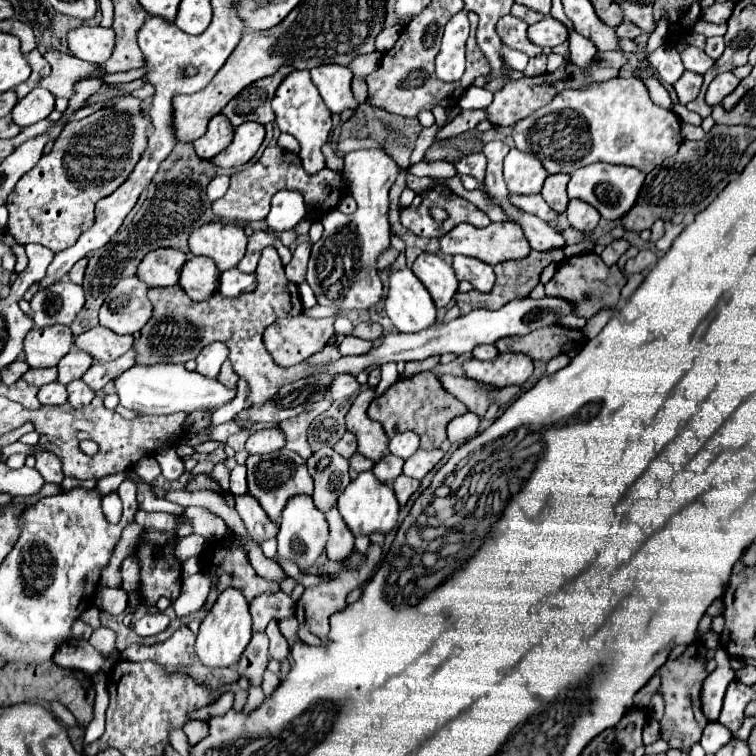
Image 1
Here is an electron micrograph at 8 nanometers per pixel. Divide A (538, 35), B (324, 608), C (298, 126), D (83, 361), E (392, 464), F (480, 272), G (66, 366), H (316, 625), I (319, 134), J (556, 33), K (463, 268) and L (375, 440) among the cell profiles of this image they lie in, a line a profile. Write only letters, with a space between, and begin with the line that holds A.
A J
B H
C I
D G
E
F K
L

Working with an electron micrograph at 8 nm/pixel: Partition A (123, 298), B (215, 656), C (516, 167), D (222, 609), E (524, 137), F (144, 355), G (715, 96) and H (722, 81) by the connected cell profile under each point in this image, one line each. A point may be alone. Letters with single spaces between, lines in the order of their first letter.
A
B D
C
E
F
G H

